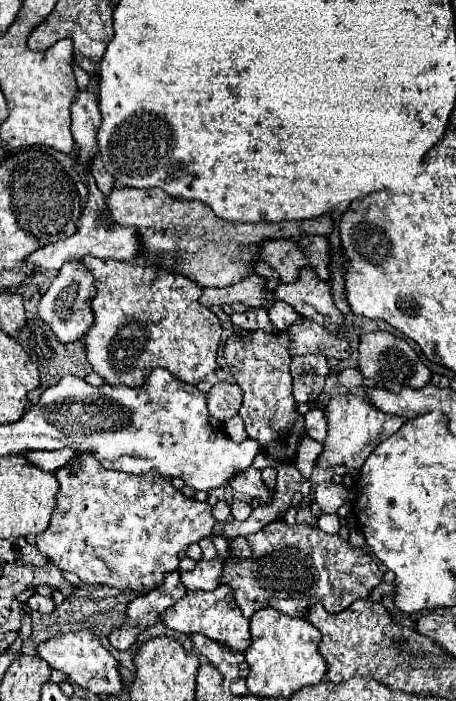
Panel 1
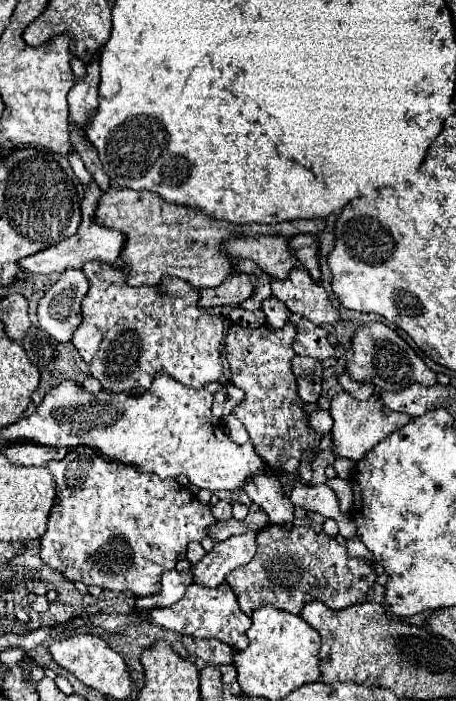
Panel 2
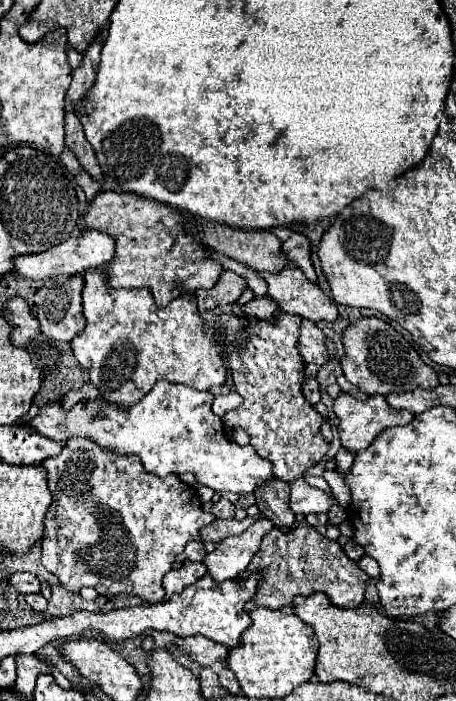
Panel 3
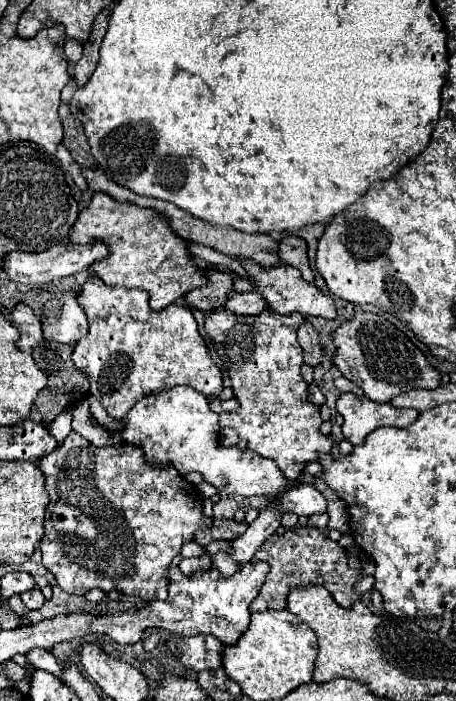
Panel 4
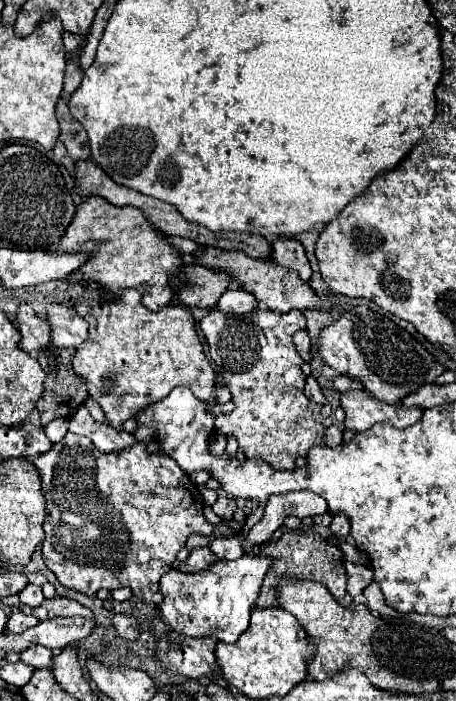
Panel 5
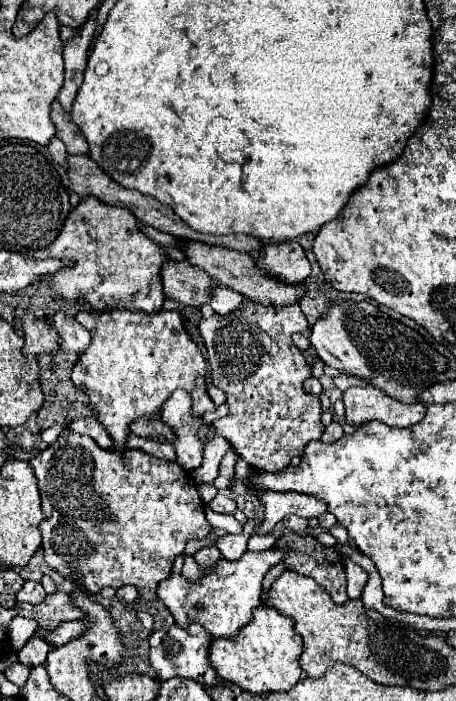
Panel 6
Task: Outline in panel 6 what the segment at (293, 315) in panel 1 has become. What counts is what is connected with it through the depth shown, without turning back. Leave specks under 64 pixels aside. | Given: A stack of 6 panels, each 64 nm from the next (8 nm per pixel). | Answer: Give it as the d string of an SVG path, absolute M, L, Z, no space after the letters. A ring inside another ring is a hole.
M218 286L214 292L212 292L212 302L210 302L212 310L216 314L230 314L234 310L242 310L244 306L244 296L230 290L228 286Z

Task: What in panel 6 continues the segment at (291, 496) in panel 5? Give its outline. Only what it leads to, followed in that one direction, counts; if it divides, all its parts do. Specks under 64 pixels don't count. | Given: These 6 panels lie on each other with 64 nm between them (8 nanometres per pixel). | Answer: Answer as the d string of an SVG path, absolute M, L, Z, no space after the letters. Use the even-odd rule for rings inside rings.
M260 492L260 500L264 502L266 508L266 516L258 526L260 536L268 534L288 514L296 514L302 518L316 518L326 512L324 500L298 492Z

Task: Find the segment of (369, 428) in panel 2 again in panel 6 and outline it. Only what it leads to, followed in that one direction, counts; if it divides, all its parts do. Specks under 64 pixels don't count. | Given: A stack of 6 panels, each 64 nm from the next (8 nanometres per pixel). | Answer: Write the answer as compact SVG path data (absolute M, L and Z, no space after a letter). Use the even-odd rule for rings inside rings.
M354 386L346 390L344 404L346 422L356 428L372 420L380 420L394 428L408 428L422 420L426 414L424 404L402 404L374 386Z

